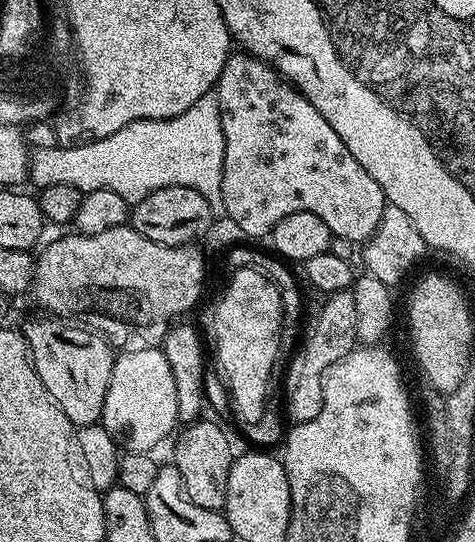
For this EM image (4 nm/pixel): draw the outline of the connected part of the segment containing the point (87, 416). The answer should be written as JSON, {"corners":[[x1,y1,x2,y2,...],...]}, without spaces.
{"corners":[[57,317,41,318,24,327,24,334,30,347,30,360,40,381,44,381,44,389,48,389,56,405,75,428,98,423,108,393,108,381,112,381,115,348,102,336,81,325]]}

